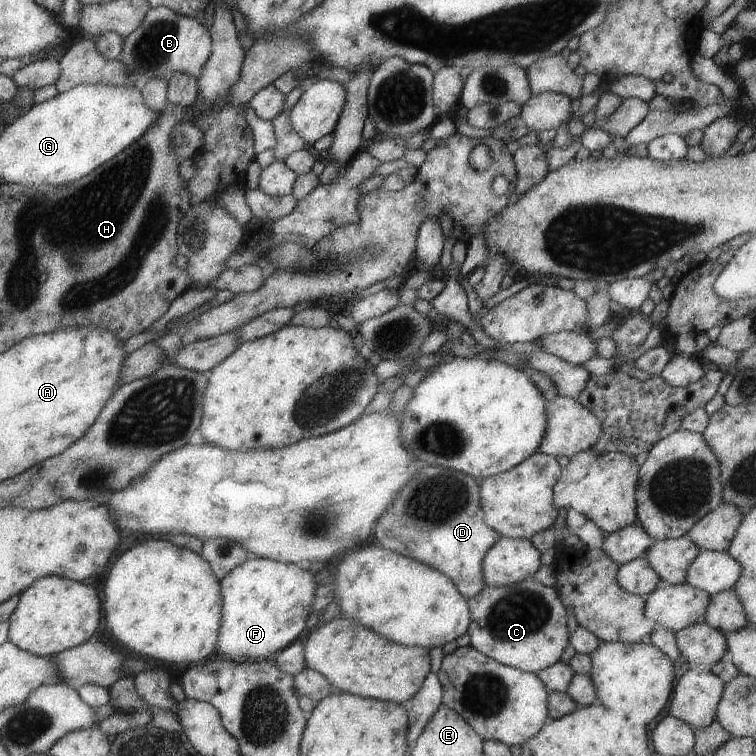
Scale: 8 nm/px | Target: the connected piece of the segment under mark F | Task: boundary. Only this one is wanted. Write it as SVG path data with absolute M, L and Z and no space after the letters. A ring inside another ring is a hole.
M256 557L245 560L236 568L228 571L219 580L223 605L221 606L221 623L215 644L218 657L233 661L271 660L277 652L296 639L303 639L308 633L307 616L312 612L312 600L317 589L317 580L313 572L306 572L296 563L281 563L272 559Z

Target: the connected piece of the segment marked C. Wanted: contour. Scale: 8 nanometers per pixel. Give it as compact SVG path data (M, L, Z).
M532 576L511 585L486 585L467 601L472 622L467 633L478 652L529 673L560 661L569 642L569 610L554 587L546 586Z

